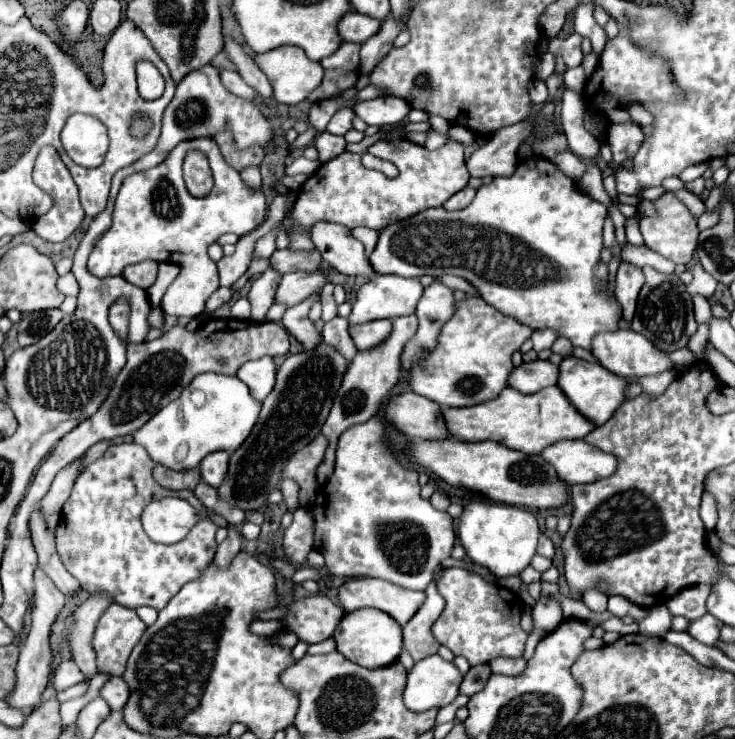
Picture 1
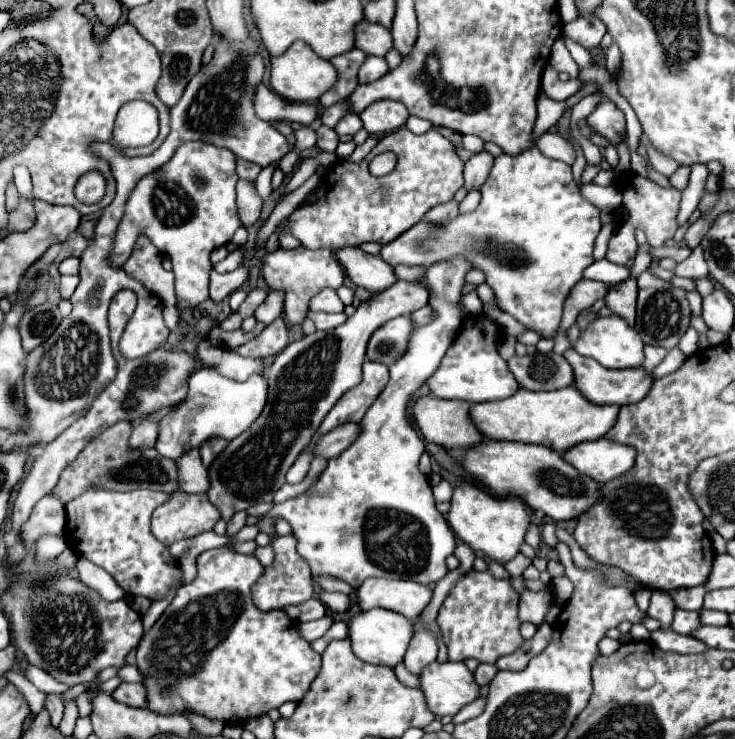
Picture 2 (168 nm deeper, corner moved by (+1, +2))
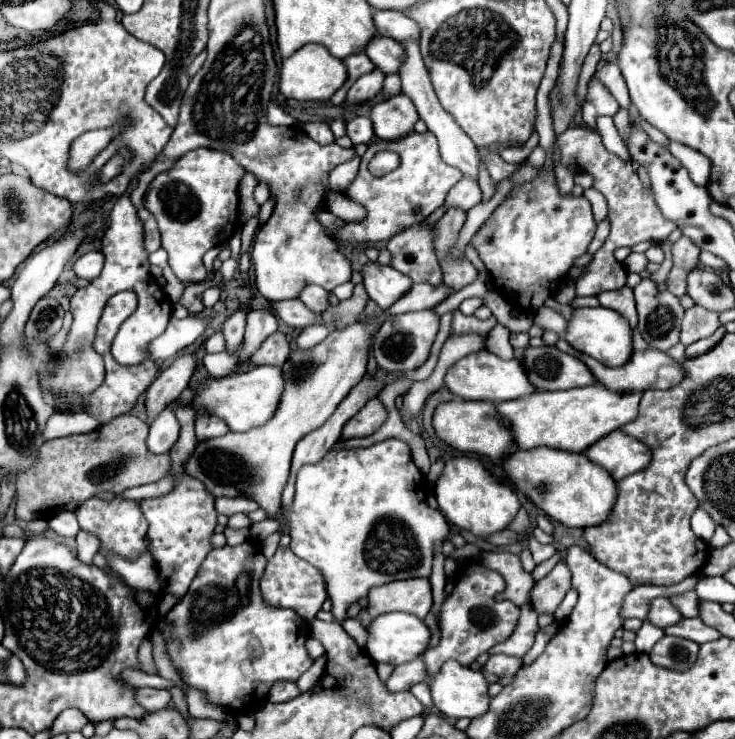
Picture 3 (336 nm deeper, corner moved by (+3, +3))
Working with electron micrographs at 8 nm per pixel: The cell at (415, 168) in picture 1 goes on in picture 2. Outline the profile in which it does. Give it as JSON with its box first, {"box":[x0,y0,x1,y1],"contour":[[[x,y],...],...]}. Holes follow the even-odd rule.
{"box":[279,127,463,249],"contour":[[[401,127],[383,135],[363,161],[337,161],[333,173],[329,167],[323,173],[317,191],[313,191],[307,201],[289,215],[289,219],[279,223],[279,233],[289,229],[307,249],[359,247],[369,241],[385,245],[399,237],[399,233],[411,229],[411,225],[419,223],[431,207],[453,199],[461,187],[463,161],[451,141],[435,129],[415,135]],[[383,151],[393,151],[397,155],[397,167],[385,177],[373,177],[367,165]]]}

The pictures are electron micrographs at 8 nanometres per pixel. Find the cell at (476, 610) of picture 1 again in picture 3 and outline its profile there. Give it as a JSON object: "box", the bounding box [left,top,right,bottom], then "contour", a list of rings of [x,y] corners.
{"box":[425,564,519,676],"contour":[[[479,564],[459,576],[451,596],[447,596],[445,602],[441,604],[439,614],[441,642],[437,648],[425,652],[425,666],[429,676],[433,676],[441,668],[441,664],[449,658],[455,658],[461,664],[469,666],[471,662],[477,660],[477,656],[489,652],[489,648],[493,648],[499,642],[505,642],[511,636],[519,618],[519,608],[503,596],[503,590],[505,590],[503,576]]]}

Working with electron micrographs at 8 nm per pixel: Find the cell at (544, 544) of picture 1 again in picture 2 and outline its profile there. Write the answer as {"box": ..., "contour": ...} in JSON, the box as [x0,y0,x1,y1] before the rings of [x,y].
{"box":[525,523,541,549],"contour":[[[531,523],[531,525],[527,527],[525,541],[527,541],[531,547],[535,547],[535,549],[541,545],[541,531],[539,531],[539,527],[537,527],[535,523]]]}

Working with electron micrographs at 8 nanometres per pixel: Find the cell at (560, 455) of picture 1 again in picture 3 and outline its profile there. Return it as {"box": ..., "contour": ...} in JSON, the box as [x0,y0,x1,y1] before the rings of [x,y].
{"box":[583,430,651,480],"contour":[[[621,430],[603,436],[583,454],[593,464],[599,464],[603,470],[607,470],[615,480],[643,470],[651,460],[649,448],[643,442],[623,434]]]}

